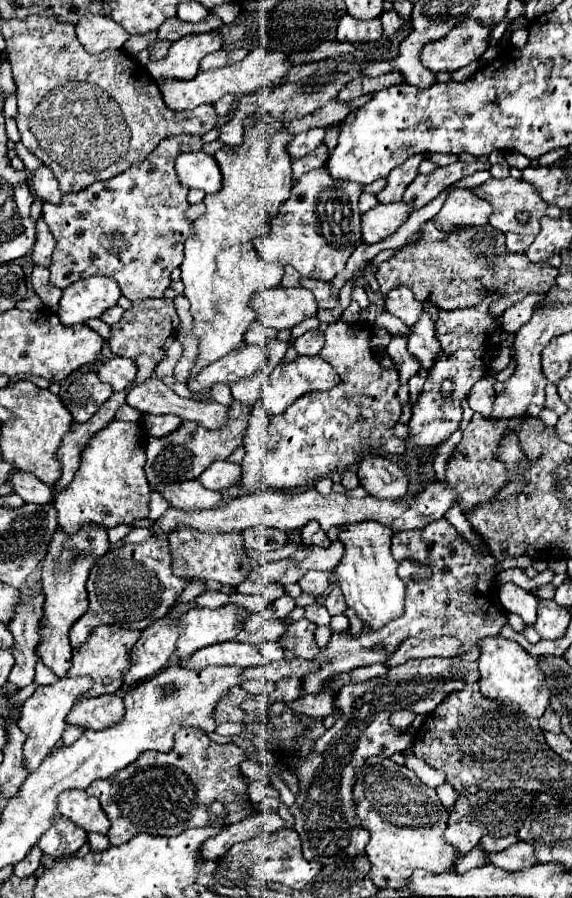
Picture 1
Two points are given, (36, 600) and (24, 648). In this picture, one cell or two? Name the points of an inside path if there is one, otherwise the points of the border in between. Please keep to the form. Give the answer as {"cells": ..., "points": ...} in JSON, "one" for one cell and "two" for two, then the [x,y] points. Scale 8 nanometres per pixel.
{"cells":"one","points":[[36,616],[25,647]]}

